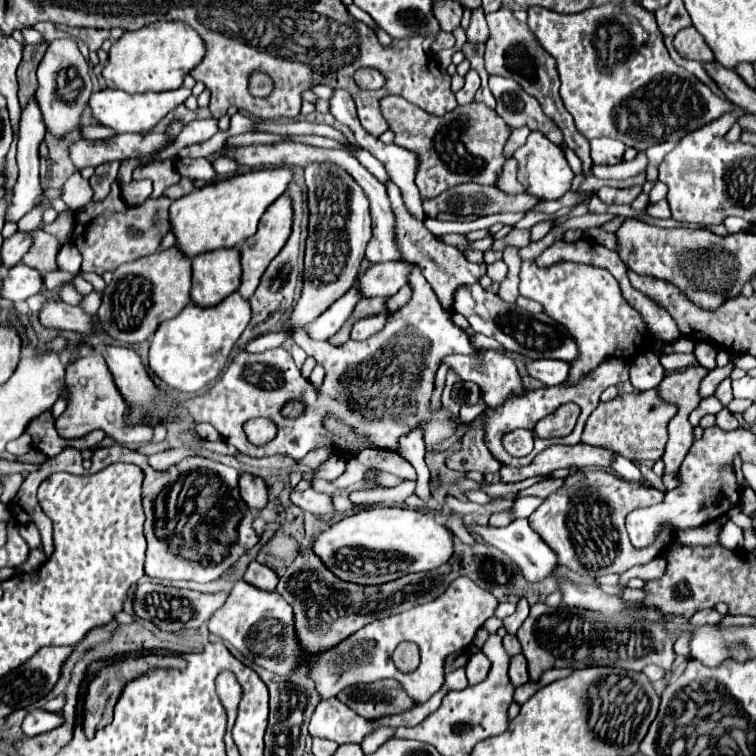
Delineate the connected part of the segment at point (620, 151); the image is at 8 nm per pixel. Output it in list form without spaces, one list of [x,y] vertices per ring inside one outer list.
[[[592,139],[590,141],[590,153],[592,161],[596,165],[616,165],[622,161],[624,155],[624,143],[616,139]]]

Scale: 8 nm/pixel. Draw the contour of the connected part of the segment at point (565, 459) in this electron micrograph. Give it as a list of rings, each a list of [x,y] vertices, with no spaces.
[[[578,443],[572,447],[564,445],[552,445],[540,455],[534,457],[534,461],[526,467],[514,469],[514,467],[502,467],[500,469],[500,483],[518,483],[528,477],[538,477],[538,475],[550,475],[556,469],[562,467],[576,467],[584,469],[590,465],[598,467],[608,467],[610,461],[616,457],[612,451],[604,451],[586,443]]]

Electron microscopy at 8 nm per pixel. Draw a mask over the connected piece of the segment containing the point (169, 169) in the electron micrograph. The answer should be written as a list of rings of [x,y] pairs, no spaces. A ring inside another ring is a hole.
[[[168,159],[164,163],[152,163],[152,165],[146,165],[146,167],[138,167],[134,171],[134,179],[152,179],[154,183],[154,193],[152,197],[160,197],[164,193],[164,189],[168,189],[170,185],[176,185],[180,181],[180,175],[178,171],[174,169],[174,159]]]

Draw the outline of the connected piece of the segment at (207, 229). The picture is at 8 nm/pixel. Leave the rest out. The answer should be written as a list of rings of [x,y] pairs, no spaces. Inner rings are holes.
[[[260,169],[240,173],[222,181],[212,181],[202,189],[196,189],[170,207],[170,223],[176,235],[176,245],[186,257],[194,257],[206,251],[236,247],[256,233],[258,221],[264,211],[286,191],[292,181],[292,169]]]

